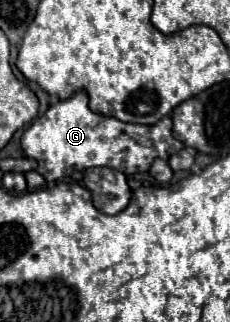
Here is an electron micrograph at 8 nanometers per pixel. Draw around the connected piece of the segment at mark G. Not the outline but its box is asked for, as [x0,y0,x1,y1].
[22,92,184,182]

